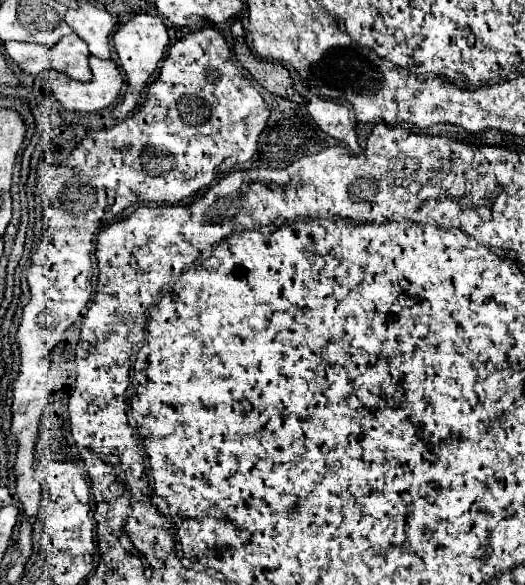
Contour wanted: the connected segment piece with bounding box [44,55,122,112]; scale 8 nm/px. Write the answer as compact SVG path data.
M93 55L89 57L89 66L93 74L90 82L78 82L62 72L56 72L56 70L46 70L46 84L50 86L54 98L62 104L62 108L66 110L74 110L74 112L96 112L96 110L102 110L106 106L110 106L118 94L120 94L120 88L122 88L122 76L120 76L120 70L118 66L112 62L112 60L100 60Z

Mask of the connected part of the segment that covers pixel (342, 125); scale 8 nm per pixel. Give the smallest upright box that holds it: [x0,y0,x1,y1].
[306,96,362,154]

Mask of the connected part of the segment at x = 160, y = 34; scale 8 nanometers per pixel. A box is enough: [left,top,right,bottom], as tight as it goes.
[112,14,170,118]

